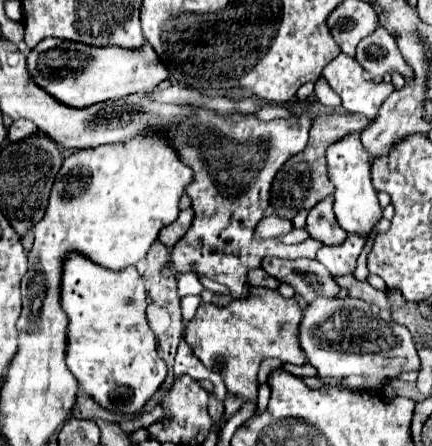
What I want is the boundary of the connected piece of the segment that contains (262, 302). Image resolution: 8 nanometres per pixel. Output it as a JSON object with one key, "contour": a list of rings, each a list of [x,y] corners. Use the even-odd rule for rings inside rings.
{"contour":[[[253,286],[245,298],[231,300],[227,306],[199,304],[195,316],[187,322],[185,342],[191,352],[213,372],[221,374],[231,394],[239,394],[257,402],[257,370],[261,360],[279,358],[291,364],[305,364],[299,352],[295,332],[299,332],[299,318],[303,310],[295,298],[283,298],[277,290]]]}

